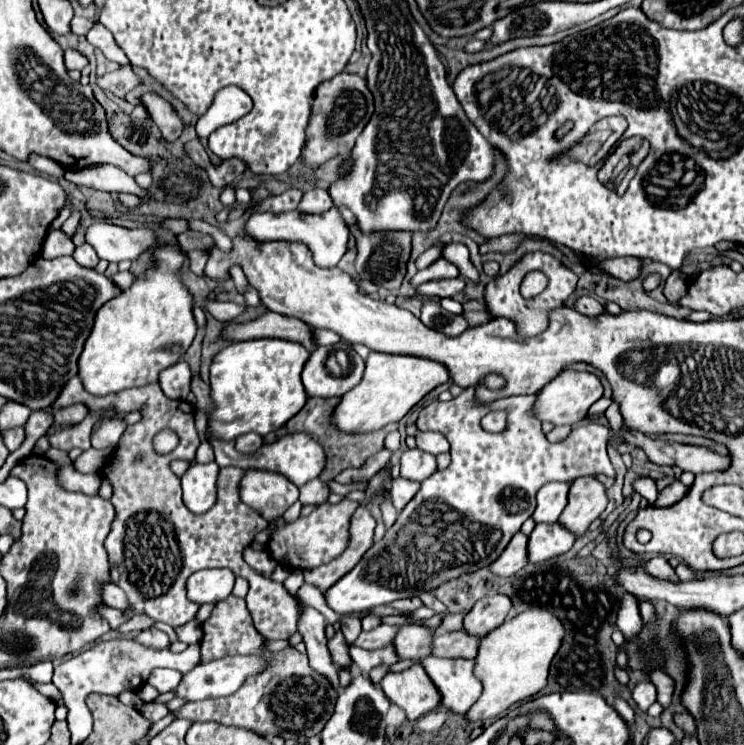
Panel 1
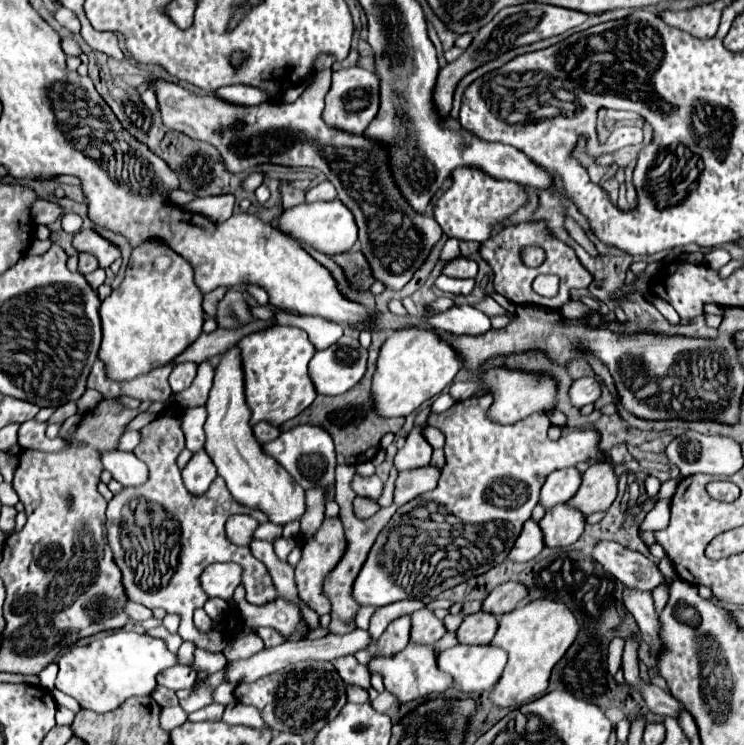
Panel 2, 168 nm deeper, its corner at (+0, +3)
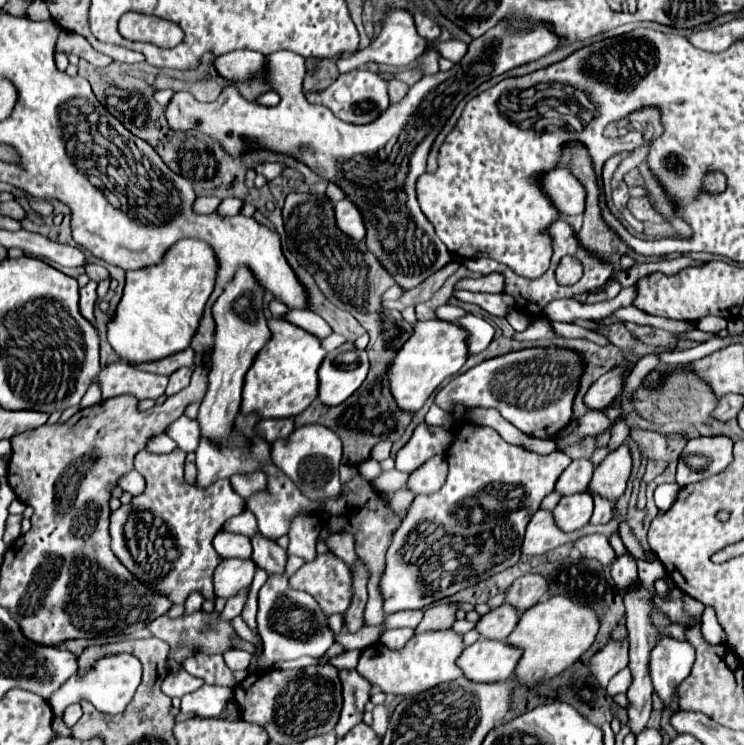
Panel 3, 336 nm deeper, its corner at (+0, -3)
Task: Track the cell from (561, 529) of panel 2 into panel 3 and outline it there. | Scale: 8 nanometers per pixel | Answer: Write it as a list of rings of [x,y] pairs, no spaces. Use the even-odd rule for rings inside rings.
[[[581,492],[561,498],[553,510],[553,518],[563,532],[575,532],[589,522],[591,512],[593,512],[593,498],[589,492]]]

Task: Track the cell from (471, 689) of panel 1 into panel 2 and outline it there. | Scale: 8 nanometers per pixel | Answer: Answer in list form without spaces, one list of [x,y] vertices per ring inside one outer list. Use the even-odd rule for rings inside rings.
[[[457,644],[441,652],[437,664],[443,672],[453,676],[463,694],[481,694],[491,690],[501,678],[507,664],[507,652],[493,644]]]

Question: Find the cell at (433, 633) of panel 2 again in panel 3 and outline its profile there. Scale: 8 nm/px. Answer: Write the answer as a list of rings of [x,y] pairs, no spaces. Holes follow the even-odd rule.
[[[435,604],[425,610],[425,616],[421,624],[415,628],[415,632],[429,632],[429,630],[447,630],[453,624],[453,614],[455,608],[447,604]]]

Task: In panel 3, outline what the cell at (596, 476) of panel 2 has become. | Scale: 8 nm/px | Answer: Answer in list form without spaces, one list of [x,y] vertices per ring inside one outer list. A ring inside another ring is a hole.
[[[621,444],[595,468],[593,480],[589,482],[589,490],[613,504],[625,492],[629,472],[631,472],[631,452],[625,444]]]

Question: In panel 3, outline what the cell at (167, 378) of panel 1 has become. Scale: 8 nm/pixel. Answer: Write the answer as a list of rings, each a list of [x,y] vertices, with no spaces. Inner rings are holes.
[[[179,368],[177,372],[173,372],[173,374],[169,376],[169,386],[167,386],[167,392],[165,392],[165,394],[167,394],[167,396],[173,396],[173,394],[181,392],[185,386],[189,386],[191,374],[193,374],[191,368]]]

